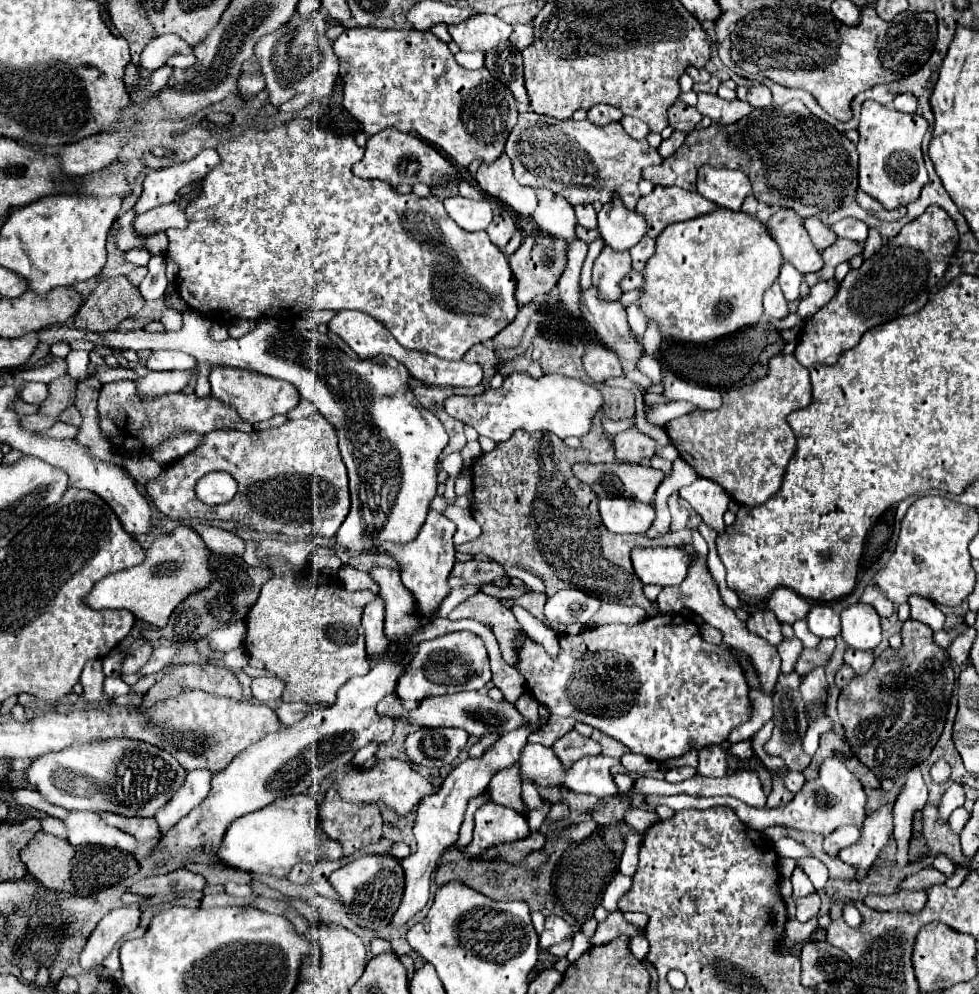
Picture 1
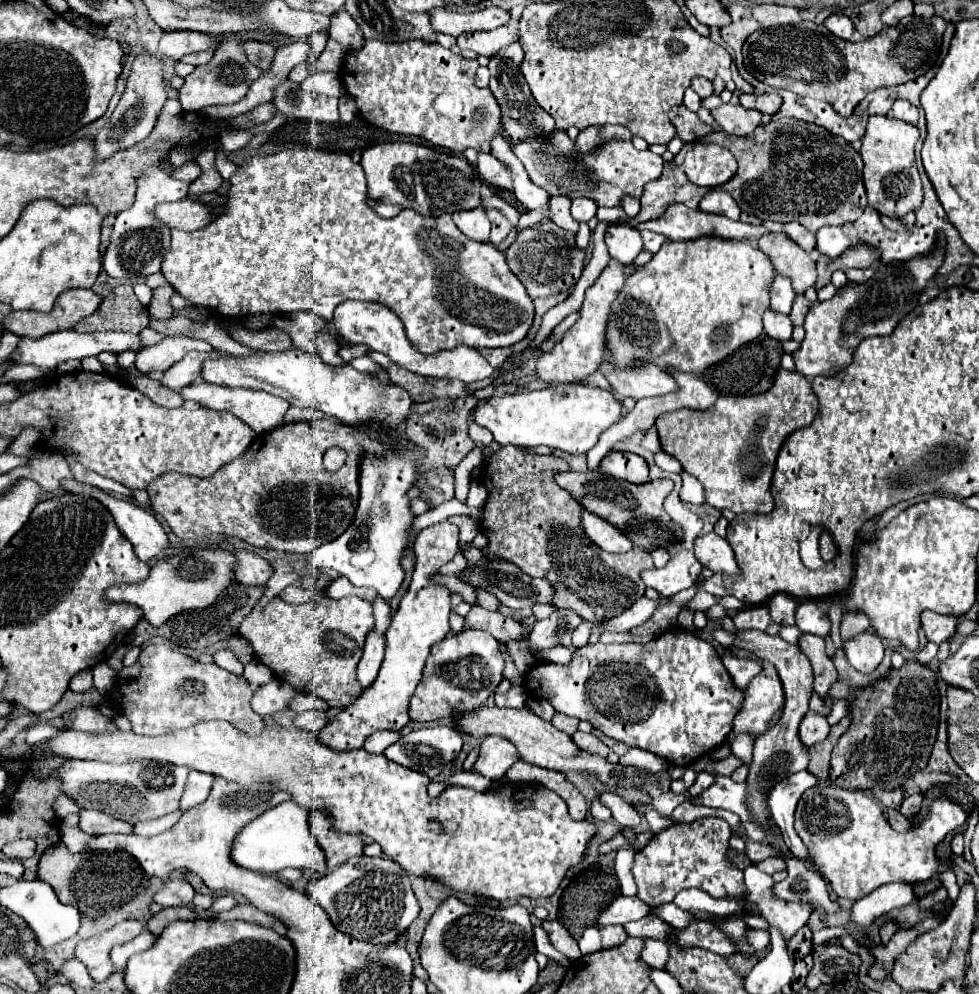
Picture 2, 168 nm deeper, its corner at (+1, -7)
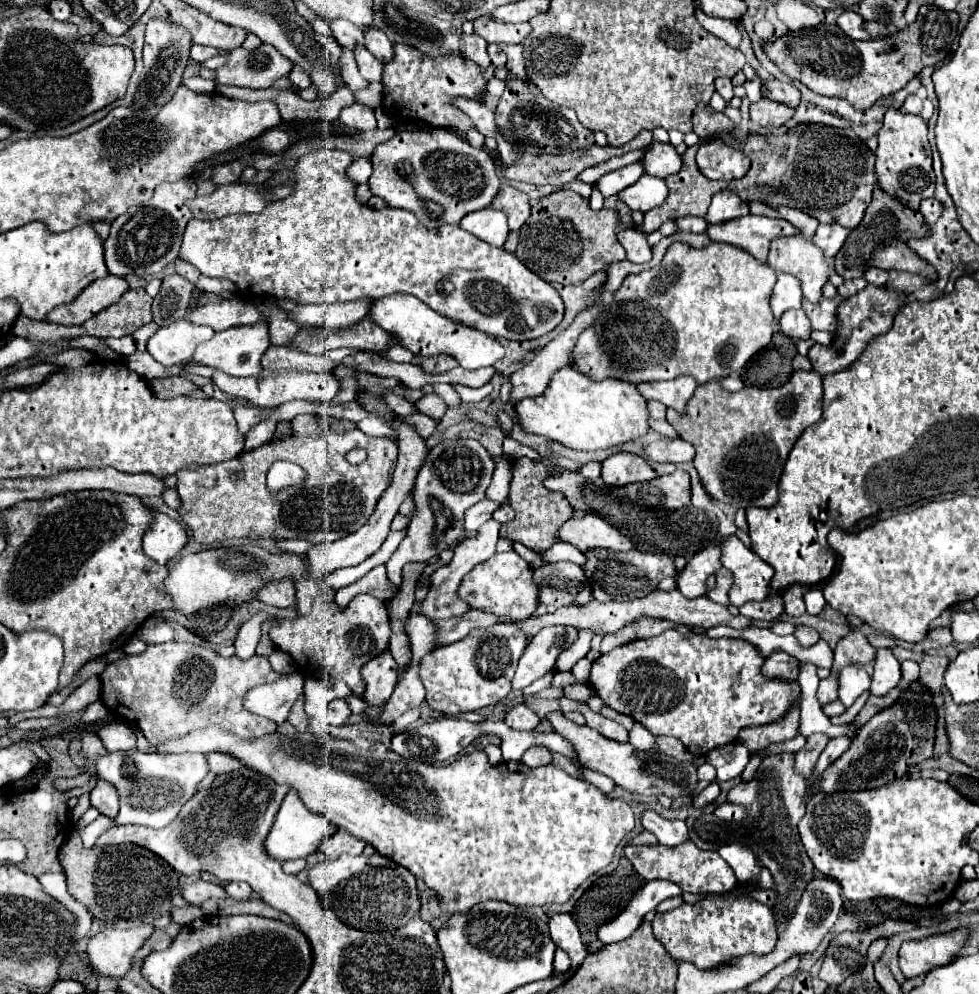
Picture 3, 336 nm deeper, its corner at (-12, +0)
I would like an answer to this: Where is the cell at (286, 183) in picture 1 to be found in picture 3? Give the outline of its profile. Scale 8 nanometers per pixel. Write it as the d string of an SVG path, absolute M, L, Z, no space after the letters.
M319 149L313 151L309 155L303 155L297 165L293 167L293 181L289 181L293 185L293 193L281 201L273 201L269 203L263 213L253 213L253 215L241 215L241 217L221 217L221 219L213 219L213 221L203 221L203 219L191 219L187 223L185 235L183 235L183 243L181 243L181 253L179 257L191 265L195 265L203 275L207 277L221 277L221 279L229 279L237 285L239 293L247 299L255 299L261 295L271 295L277 299L293 299L297 303L333 303L333 301L353 301L353 299L361 299L361 297L369 297L369 299L379 299L391 293L409 293L415 295L417 299L421 299L423 303L427 303L431 309L439 311L441 315L453 319L453 321L461 321L463 325L471 325L475 329L487 331L489 335L495 337L503 337L503 339L511 339L511 341L527 341L527 339L537 339L549 331L553 331L565 313L563 307L563 299L557 293L557 289L543 281L539 275L535 275L533 271L529 271L513 253L505 251L505 249L497 249L491 247L489 243L475 239L475 235L467 235L467 231L463 231L457 225L451 227L441 227L441 229L425 229L415 215L409 215L409 211L403 209L371 209L367 205L361 205L355 201L355 183L345 175L347 167L353 163L353 157L347 151L333 151L333 149Z

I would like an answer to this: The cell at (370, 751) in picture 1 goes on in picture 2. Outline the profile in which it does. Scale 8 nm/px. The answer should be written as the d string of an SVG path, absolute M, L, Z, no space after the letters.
M386 730L382 734L372 734L366 742L364 742L364 748L372 754L382 754L386 750L386 746L394 744L396 740L400 738L400 734L386 734Z

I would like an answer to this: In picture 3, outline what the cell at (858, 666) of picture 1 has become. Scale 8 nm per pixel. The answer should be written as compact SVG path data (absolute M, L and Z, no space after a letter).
M811 735L807 739L807 745L795 753L795 771L805 779L805 783L809 785L811 783L811 777L813 777L813 769L815 769L815 763L823 751L823 747L827 745L827 737L825 735Z

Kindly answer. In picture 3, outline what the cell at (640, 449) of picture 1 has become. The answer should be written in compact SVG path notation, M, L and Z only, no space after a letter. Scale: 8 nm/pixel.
M615 453L603 461L601 479L607 487L625 487L631 483L643 483L655 479L657 473L643 457L633 453Z

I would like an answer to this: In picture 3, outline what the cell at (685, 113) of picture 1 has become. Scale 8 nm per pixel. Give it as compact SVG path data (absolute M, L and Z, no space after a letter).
M699 105L693 115L693 131L703 139L713 139L719 133L733 133L735 123L725 115L713 111L709 105Z

